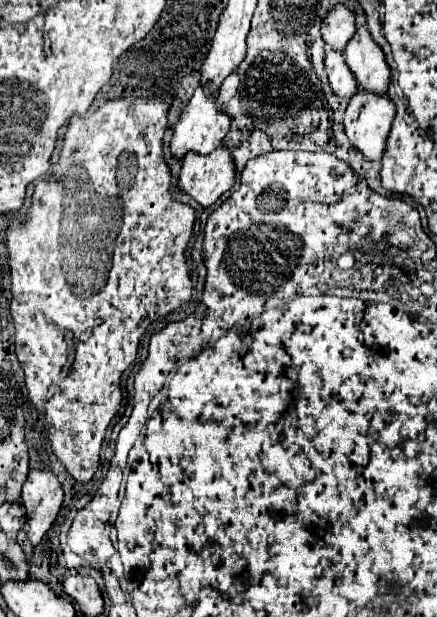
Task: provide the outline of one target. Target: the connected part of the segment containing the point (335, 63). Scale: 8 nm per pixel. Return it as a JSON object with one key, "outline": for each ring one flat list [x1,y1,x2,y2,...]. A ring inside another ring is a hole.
{"outline":[[334,51,328,53,326,59,324,59,324,65,326,65,330,87,338,97,350,99,350,97,354,97,358,93,358,85,356,85,354,77,352,77,348,65,344,63,342,53,334,53]]}

